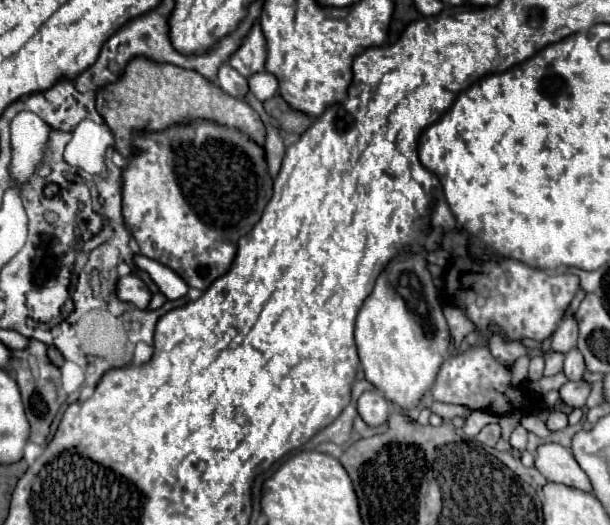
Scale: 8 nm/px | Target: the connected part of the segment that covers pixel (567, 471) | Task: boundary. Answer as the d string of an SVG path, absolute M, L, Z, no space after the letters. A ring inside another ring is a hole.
M539 444L535 450L535 468L549 482L561 482L585 492L591 490L587 474L575 462L571 450L561 444Z

